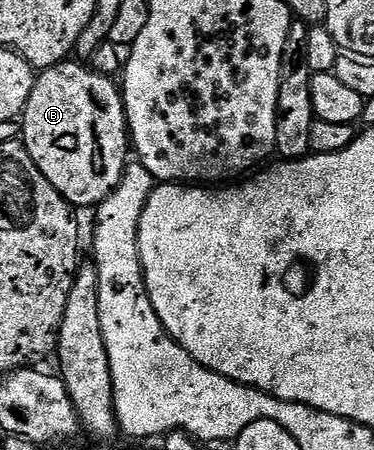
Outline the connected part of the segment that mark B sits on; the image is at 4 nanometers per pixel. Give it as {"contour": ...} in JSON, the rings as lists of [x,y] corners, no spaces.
{"contour":[[[74,59],[41,70],[20,118],[20,140],[34,166],[69,205],[98,206],[120,183],[128,164],[121,88],[113,76],[97,73],[89,64]]]}

